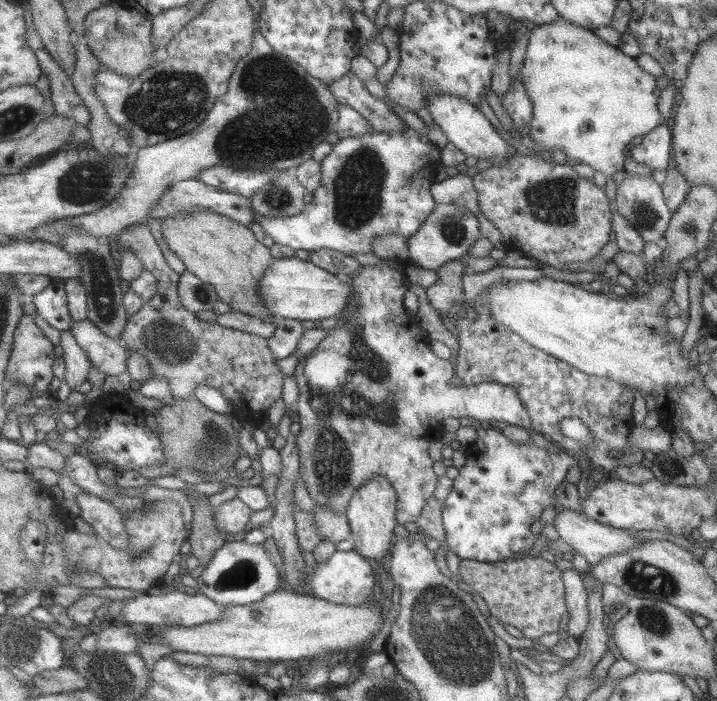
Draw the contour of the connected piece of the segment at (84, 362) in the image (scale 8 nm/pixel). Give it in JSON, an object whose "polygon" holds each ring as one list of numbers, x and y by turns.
{"polygon":[[61,332,61,344,63,348,63,358,65,360,65,377,70,390,77,390,83,382,87,382,89,378,89,370,91,370,91,359,88,354,77,343,73,332]]}

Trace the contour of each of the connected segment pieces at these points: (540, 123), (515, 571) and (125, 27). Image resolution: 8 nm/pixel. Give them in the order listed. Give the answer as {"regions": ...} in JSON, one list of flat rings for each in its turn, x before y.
{"regions":[[[561,17,529,30,520,79,532,104,527,136,545,152,558,149,566,154,566,162,588,164,594,172,601,172,606,177,623,170,623,148,633,136,647,134,652,128,664,124,657,108,658,98,653,94,655,77,643,71,633,57,609,46,593,31]],[[521,555,497,563,460,559,460,580,468,584,485,602,490,614,501,623,515,627,522,636,537,639,543,634,556,632,559,619,566,612,562,571,540,555]],[[111,2,91,11,85,21,87,41,95,56,111,71,117,71,128,77,139,76,148,68,156,65,156,48,152,45,153,21,151,16,137,10,129,10,123,5]]]}

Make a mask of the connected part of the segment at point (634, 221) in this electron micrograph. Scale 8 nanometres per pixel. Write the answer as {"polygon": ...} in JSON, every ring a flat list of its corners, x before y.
{"polygon":[[626,176,617,184,615,206,617,214,625,218,631,229,634,229,645,243,658,243,664,237,670,222,670,212,662,196,662,188,657,185,653,177]]}

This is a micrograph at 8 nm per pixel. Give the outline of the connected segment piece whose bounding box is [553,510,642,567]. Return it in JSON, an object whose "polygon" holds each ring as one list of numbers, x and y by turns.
{"polygon":[[564,510,561,513,557,513,554,516,553,527,558,532,559,538,569,544,575,550,575,554,583,556,590,567,595,566,606,556,617,554,618,552,626,552,632,546,642,542,642,540,633,536,633,531,631,530,599,524,596,520,585,516,583,512,575,510]]}

